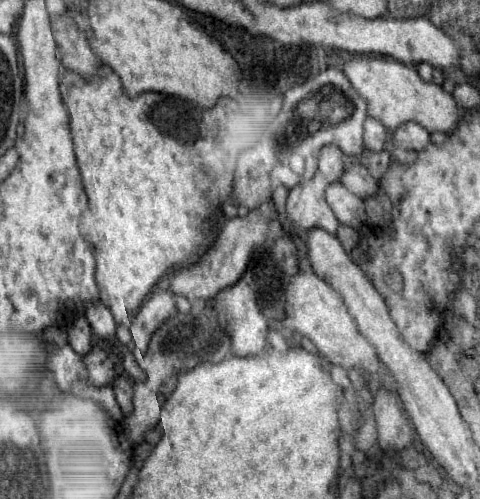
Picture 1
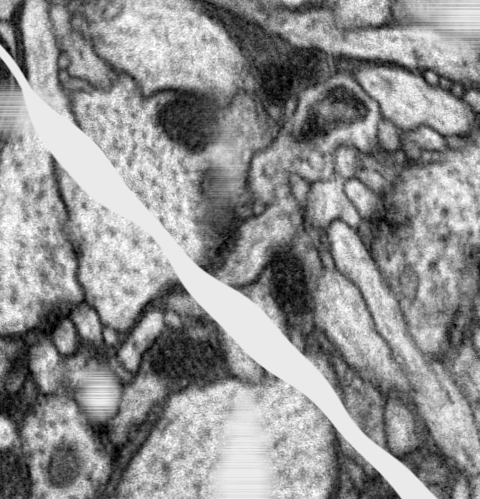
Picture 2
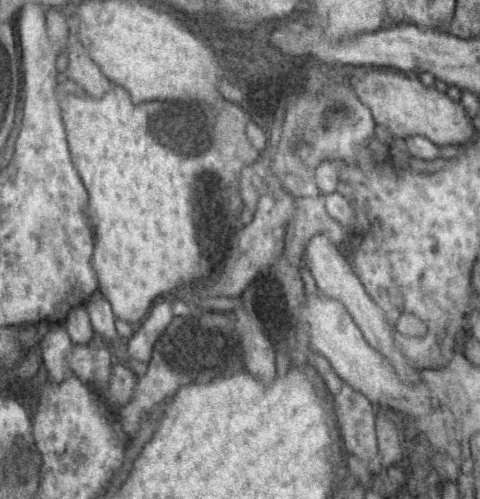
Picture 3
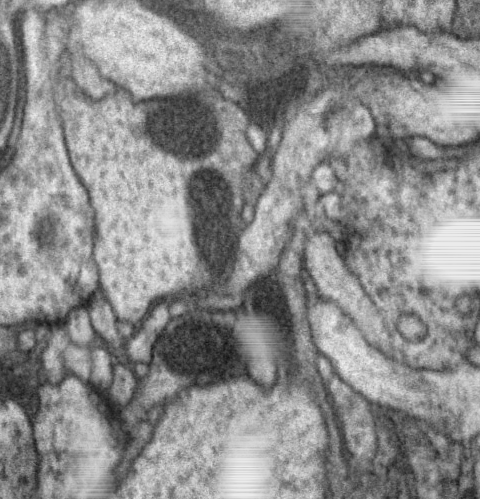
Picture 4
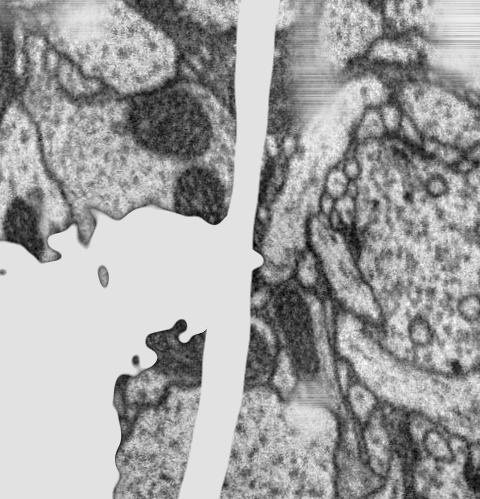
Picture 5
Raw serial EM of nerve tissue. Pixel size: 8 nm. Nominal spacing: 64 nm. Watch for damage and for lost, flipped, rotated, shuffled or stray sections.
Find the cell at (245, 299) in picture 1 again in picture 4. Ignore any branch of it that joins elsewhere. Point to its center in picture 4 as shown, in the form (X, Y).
(262, 368)

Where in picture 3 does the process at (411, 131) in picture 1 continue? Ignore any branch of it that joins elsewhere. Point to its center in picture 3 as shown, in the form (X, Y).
(418, 146)

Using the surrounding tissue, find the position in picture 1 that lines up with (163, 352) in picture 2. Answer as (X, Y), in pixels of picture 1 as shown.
(171, 332)

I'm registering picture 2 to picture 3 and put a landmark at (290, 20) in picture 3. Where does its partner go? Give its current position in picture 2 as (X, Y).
(298, 13)

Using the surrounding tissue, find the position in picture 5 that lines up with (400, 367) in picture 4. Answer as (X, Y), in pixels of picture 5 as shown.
(412, 369)

